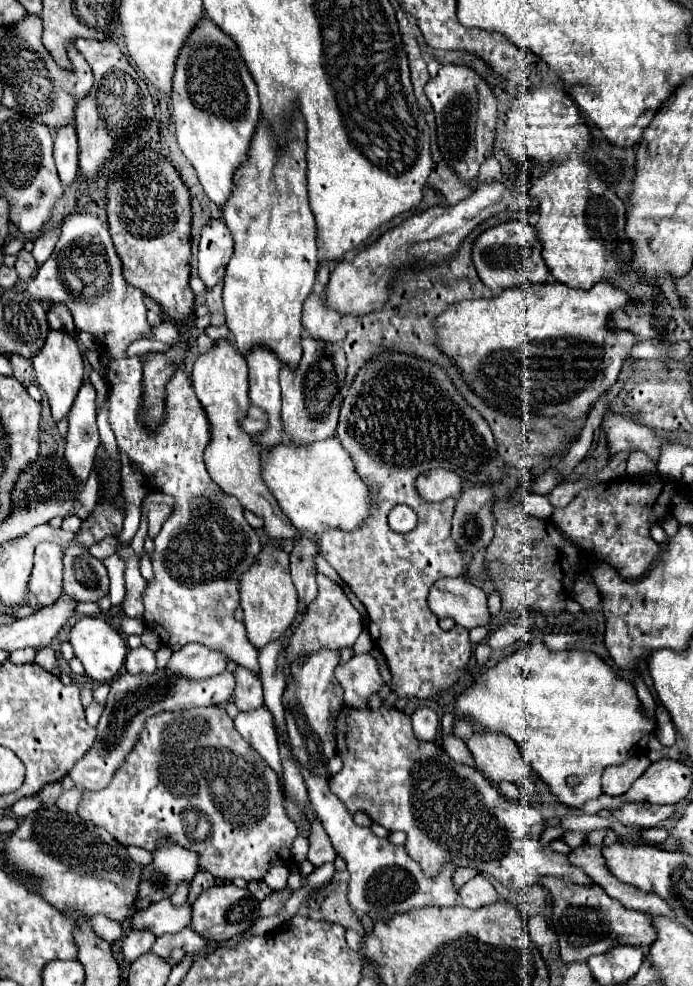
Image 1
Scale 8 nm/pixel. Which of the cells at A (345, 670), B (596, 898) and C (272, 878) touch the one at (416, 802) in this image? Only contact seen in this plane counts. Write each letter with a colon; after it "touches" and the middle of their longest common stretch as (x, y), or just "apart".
A: touches (356, 707)
B: touches (563, 879)
C: apart

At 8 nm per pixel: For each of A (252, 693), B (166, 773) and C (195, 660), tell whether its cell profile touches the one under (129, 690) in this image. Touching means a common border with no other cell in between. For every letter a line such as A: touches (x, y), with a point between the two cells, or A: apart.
A: touches (234, 685)
B: touches (141, 732)
C: touches (192, 679)

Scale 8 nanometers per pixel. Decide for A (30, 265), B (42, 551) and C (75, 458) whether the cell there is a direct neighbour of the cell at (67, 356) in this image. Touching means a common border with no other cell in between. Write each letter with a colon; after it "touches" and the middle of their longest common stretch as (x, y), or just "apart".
A: apart
B: apart
C: touches (75, 399)

